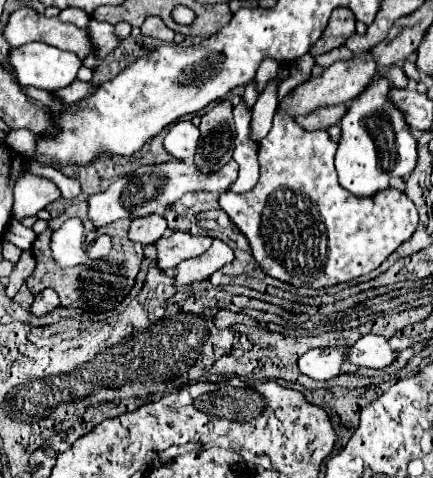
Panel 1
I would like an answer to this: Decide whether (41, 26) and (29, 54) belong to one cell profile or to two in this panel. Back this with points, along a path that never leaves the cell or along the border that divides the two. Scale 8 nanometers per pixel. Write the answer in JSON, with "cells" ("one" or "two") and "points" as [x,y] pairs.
{"cells":"two","points":[[11,48],[23,47],[28,43],[41,41],[63,50],[76,52],[76,55],[79,55],[83,60]]}

